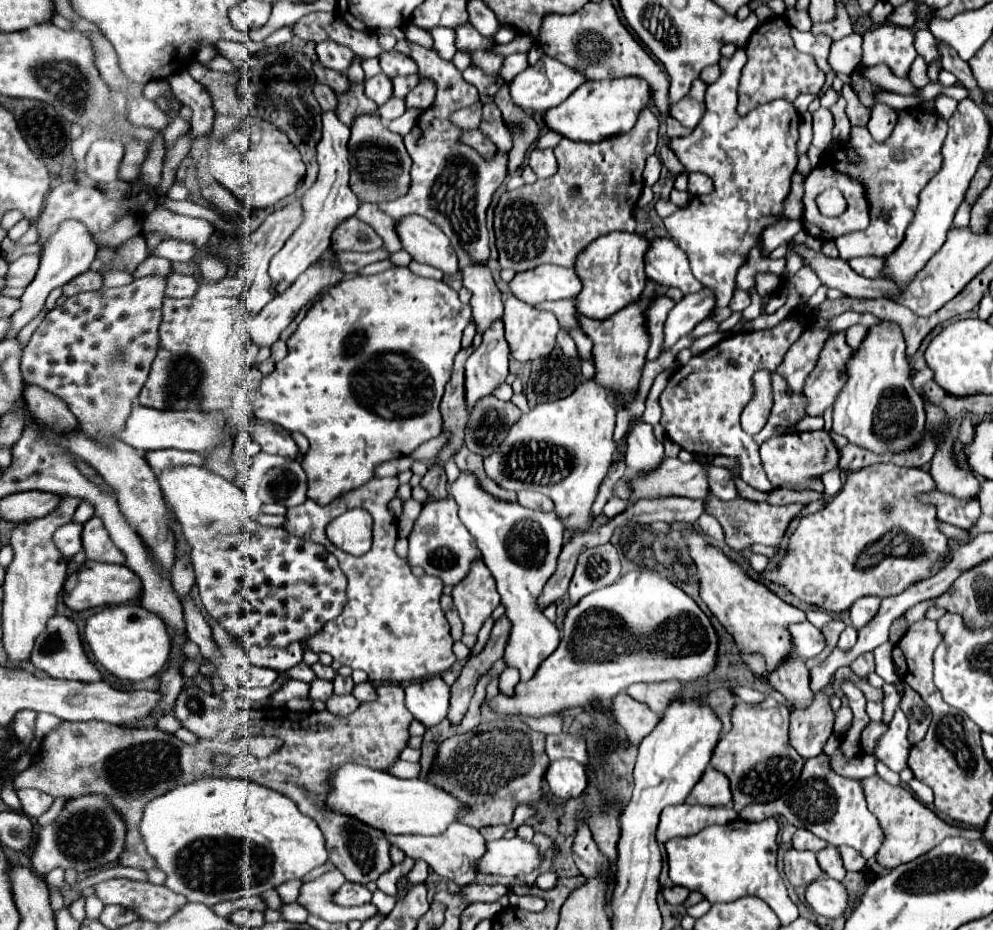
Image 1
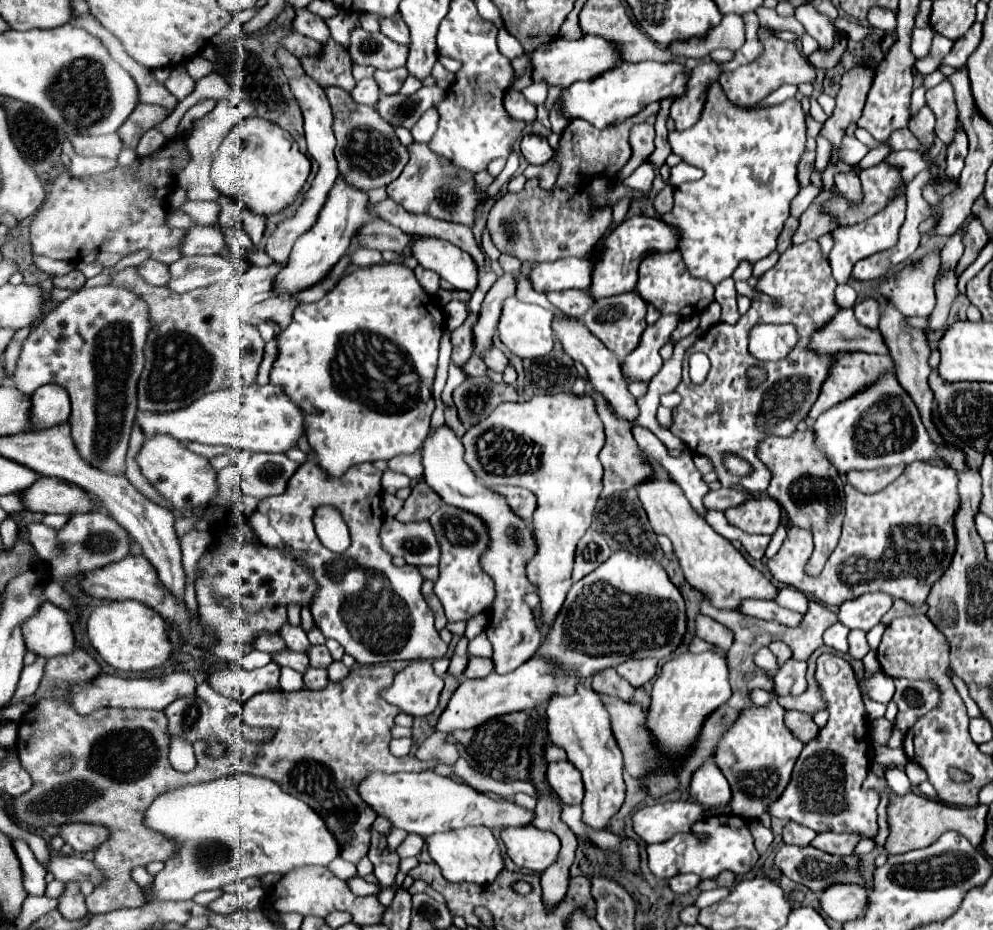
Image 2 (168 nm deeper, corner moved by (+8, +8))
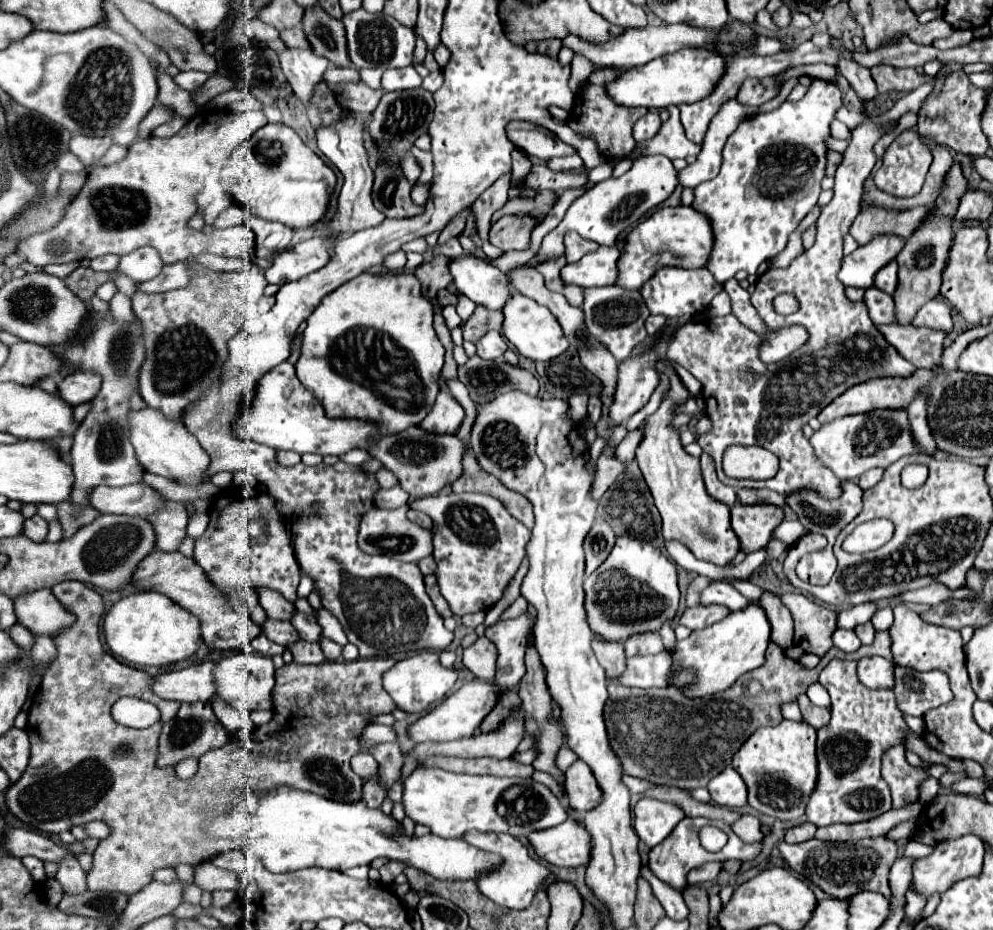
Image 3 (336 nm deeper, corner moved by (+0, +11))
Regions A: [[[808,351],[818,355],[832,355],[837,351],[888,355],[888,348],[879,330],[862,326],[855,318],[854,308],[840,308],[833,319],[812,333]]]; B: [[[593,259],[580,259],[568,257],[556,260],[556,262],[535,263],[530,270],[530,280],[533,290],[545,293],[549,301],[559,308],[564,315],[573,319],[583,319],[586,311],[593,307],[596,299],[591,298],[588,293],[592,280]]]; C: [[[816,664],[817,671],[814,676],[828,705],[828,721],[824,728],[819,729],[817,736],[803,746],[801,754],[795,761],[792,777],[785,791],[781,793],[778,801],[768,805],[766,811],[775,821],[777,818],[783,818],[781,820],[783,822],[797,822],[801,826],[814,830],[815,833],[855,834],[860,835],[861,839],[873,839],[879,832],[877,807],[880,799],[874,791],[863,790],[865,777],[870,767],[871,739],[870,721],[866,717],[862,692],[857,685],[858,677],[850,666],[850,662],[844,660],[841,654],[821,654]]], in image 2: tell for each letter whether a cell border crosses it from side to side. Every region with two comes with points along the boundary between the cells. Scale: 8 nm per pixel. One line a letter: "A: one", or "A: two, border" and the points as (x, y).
A: one
B: two, border (587, 291), (569, 288), (556, 290), (547, 295)
C: one

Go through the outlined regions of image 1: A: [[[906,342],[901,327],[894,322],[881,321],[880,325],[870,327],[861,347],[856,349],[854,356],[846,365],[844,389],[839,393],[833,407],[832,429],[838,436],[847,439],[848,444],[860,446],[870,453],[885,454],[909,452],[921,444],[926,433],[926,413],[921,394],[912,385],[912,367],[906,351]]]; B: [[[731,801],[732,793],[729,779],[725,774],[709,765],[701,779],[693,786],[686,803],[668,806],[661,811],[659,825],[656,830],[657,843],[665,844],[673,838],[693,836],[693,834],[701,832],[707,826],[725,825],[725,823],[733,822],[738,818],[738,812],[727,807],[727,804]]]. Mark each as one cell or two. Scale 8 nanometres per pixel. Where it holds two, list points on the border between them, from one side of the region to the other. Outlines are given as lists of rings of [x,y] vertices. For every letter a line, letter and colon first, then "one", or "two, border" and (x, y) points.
A: one
B: two, border (686, 803), (706, 805), (726, 806)

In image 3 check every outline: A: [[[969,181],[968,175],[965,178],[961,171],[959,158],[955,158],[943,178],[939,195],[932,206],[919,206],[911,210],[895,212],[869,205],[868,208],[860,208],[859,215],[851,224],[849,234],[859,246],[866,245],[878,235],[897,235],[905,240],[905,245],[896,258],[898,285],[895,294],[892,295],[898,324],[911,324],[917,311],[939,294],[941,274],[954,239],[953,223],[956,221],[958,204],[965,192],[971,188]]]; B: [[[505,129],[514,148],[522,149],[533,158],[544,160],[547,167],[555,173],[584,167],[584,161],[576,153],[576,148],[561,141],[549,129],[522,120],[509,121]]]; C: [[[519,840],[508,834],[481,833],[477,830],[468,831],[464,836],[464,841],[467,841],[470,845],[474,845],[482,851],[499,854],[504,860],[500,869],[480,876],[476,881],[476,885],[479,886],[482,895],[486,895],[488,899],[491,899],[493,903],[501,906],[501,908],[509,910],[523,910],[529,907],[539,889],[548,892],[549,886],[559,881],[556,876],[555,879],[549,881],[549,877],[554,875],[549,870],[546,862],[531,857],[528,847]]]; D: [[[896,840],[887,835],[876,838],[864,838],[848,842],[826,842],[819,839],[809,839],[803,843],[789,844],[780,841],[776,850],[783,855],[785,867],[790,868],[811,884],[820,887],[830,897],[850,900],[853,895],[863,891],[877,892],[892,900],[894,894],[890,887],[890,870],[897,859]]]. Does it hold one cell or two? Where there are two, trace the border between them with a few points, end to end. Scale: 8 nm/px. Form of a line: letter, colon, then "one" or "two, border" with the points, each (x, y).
A: two, border (930, 206), (916, 226), (916, 229), (905, 240)
B: two, border (575, 152), (551, 158), (546, 162)
C: one
D: one

